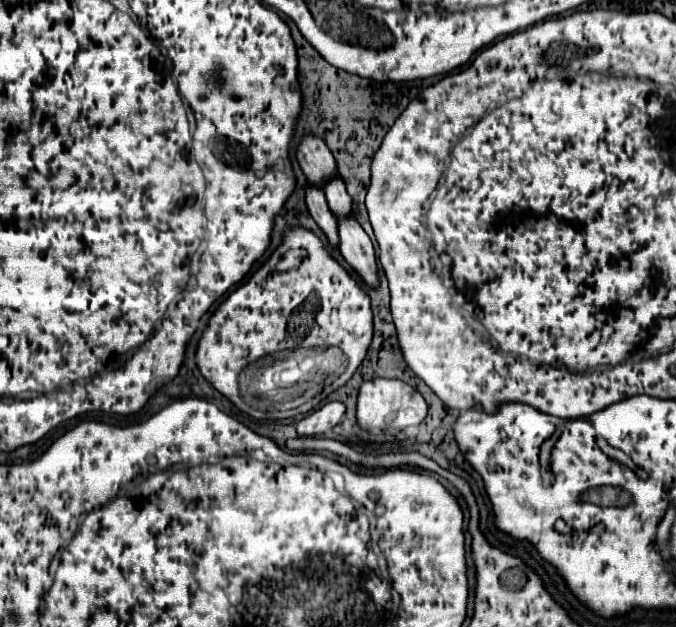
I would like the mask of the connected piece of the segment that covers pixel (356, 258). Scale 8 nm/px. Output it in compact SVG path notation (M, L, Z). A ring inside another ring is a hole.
M355 217L339 219L339 239L341 239L339 251L343 259L353 267L353 271L361 277L367 289L377 289L379 275L375 263L375 249Z

